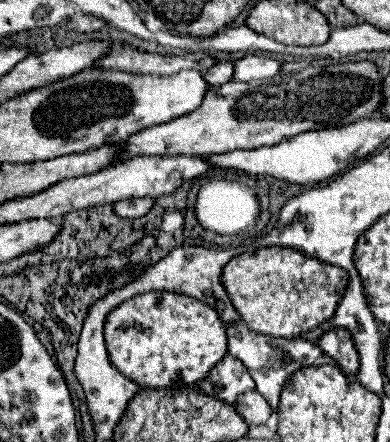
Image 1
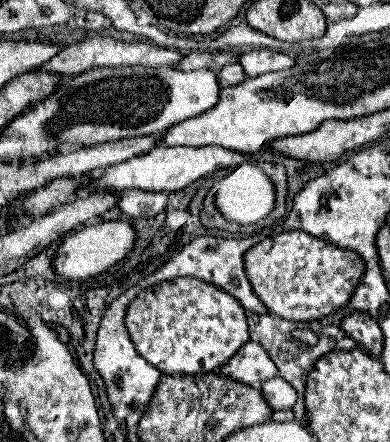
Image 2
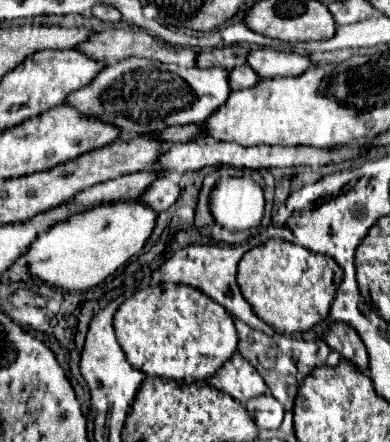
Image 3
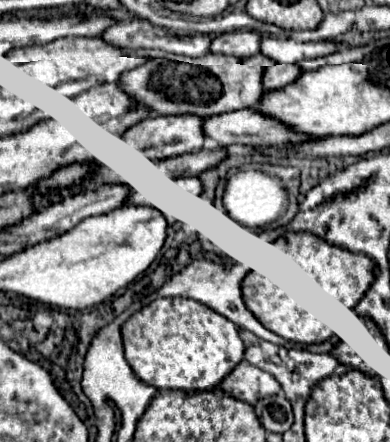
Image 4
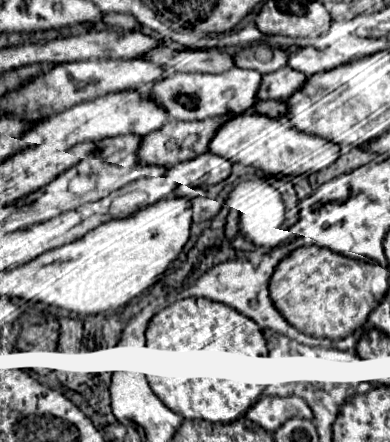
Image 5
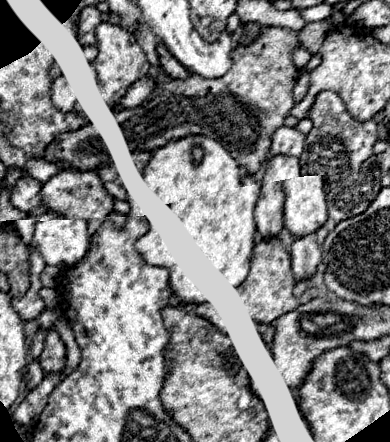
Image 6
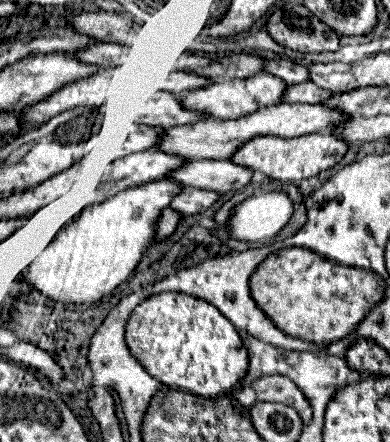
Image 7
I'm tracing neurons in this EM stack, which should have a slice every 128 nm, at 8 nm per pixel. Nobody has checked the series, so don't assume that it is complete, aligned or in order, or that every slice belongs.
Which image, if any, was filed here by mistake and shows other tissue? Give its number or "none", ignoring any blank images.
6

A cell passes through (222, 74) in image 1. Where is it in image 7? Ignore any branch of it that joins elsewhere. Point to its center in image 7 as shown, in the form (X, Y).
(309, 93)

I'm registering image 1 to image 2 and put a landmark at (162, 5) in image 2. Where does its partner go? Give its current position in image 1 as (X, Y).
(166, 4)

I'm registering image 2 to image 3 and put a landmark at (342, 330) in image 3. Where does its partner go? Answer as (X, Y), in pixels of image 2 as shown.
(363, 318)

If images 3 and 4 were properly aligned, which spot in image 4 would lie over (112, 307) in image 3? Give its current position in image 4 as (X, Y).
(117, 323)

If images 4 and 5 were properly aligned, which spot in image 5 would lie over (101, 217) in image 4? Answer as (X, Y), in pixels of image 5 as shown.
(122, 218)

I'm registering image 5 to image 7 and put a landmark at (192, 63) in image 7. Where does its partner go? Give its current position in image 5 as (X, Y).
(185, 52)

